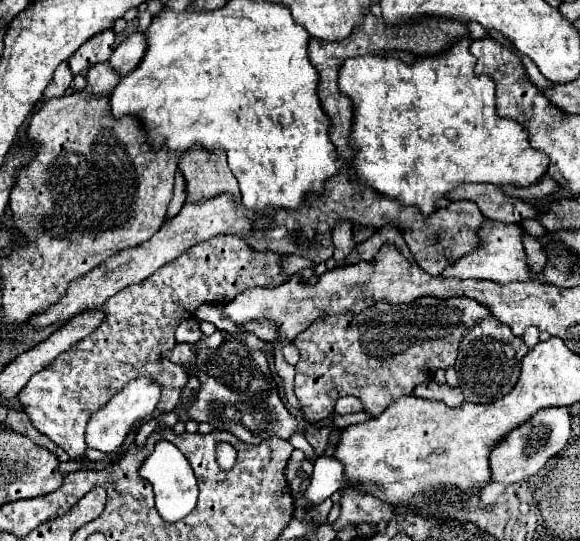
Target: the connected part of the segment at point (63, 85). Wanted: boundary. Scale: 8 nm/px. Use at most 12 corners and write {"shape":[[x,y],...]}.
{"shape":[[68,63],[56,69],[44,91],[44,101],[62,97],[74,75]]}

